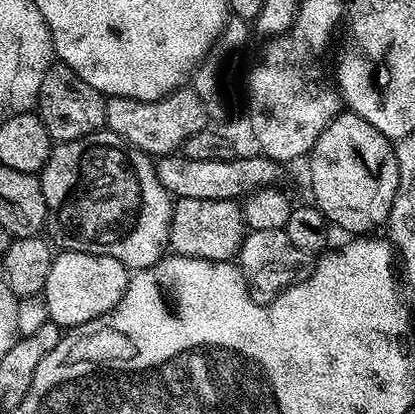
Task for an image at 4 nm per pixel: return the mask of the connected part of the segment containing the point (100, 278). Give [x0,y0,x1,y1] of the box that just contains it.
[42,250,129,329]

